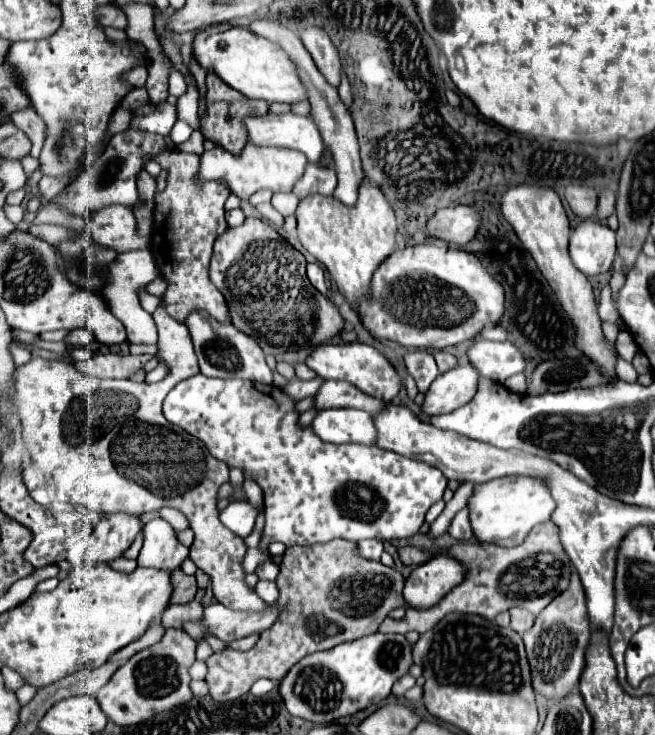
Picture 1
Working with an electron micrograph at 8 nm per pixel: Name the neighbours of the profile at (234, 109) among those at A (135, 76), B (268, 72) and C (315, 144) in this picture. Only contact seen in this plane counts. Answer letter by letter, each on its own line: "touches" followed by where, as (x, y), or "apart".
A: apart
B: touches (236, 89)
C: touches (246, 125)

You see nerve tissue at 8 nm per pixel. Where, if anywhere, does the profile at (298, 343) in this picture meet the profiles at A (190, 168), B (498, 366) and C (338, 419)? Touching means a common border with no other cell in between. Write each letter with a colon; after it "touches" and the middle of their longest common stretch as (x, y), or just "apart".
A: touches (212, 281)
B: apart
C: apart

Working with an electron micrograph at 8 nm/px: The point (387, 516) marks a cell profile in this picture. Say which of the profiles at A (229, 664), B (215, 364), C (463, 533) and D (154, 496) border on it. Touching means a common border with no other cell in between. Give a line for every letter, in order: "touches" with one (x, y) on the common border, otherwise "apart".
A: touches (322, 542)
B: touches (235, 378)
C: apart
D: touches (166, 396)

